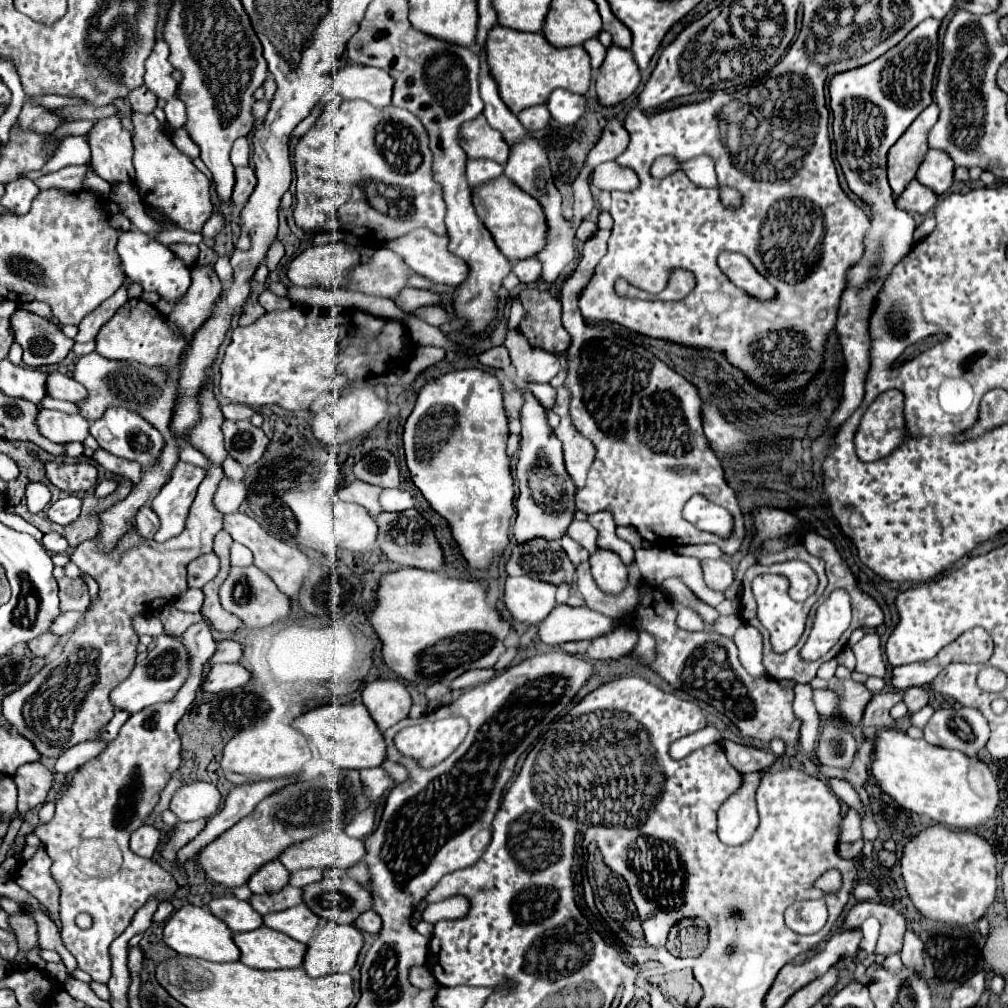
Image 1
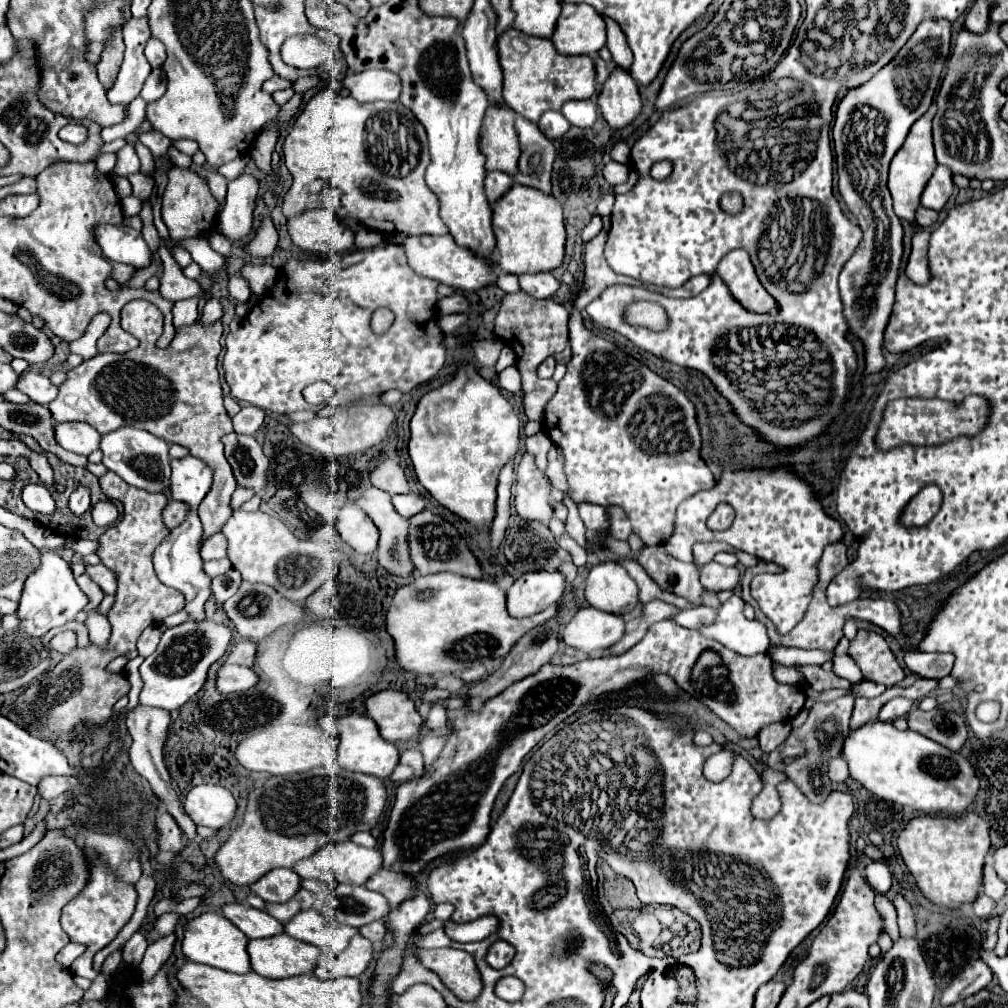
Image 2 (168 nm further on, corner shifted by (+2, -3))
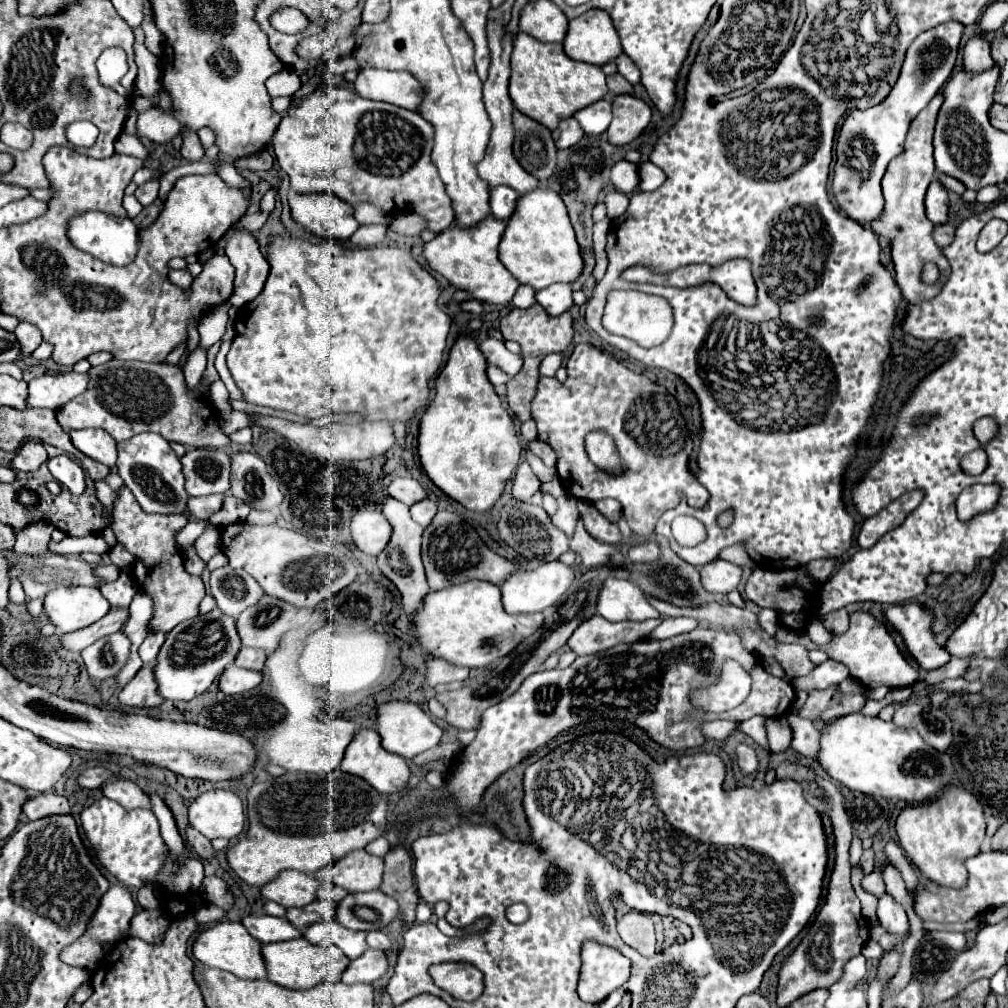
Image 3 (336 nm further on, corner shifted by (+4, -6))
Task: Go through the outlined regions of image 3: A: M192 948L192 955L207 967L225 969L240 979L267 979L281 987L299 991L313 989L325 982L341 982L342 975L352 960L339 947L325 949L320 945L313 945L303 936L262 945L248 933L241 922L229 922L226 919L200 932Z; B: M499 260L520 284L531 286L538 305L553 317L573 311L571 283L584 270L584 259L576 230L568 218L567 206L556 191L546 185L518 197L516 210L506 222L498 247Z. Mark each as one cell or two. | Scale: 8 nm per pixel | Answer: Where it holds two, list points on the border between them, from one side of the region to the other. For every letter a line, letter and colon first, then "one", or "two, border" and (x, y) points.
A: two, border (262, 945), (261, 953), (265, 963), (266, 978)
B: two, border (570, 284), (555, 282), (536, 291)

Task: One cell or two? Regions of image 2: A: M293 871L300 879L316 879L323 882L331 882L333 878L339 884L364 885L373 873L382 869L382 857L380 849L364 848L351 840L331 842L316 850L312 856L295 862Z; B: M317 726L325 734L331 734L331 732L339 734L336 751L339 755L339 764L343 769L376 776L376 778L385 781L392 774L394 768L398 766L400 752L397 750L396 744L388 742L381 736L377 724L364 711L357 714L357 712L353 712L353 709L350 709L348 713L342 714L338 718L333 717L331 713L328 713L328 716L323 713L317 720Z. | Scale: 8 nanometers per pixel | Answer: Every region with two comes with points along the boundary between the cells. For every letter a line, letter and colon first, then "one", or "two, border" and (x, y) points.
A: one
B: one

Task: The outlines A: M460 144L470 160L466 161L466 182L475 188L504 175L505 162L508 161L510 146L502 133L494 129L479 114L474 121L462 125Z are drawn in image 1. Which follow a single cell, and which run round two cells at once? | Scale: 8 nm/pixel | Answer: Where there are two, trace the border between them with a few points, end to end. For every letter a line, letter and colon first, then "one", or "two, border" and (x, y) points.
A: two, border (470, 160), (473, 158), (484, 158), (495, 160), (503, 166)

